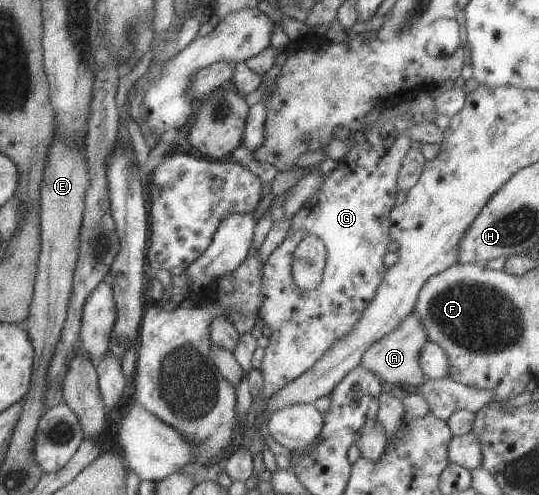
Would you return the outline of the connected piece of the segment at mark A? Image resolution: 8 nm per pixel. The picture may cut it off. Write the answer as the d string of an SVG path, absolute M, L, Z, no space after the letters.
M410 312L394 331L390 331L380 341L368 346L368 349L360 357L359 366L364 367L364 371L372 371L372 375L378 377L381 382L416 387L424 379L427 379L424 373L420 371L420 364L418 363L419 353L426 341L428 341L426 331L424 331L420 319L416 317L416 313Z

